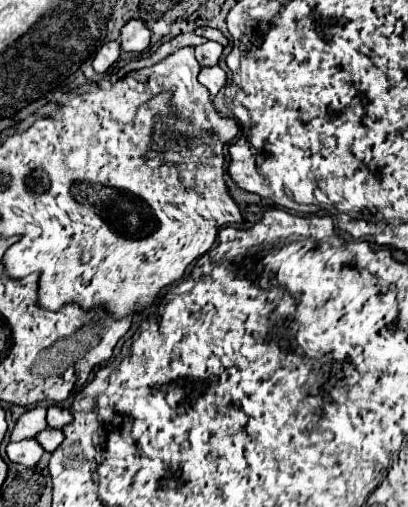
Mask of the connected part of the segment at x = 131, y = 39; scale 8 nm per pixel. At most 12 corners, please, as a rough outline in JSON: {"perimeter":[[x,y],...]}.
{"perimeter":[[140,20],[122,28],[124,52],[142,52],[150,46],[150,30]]}

